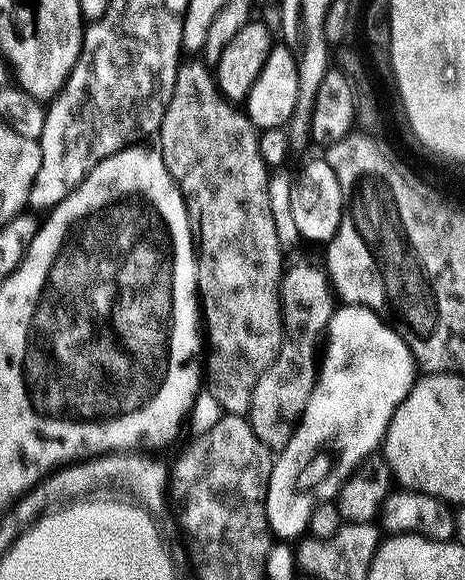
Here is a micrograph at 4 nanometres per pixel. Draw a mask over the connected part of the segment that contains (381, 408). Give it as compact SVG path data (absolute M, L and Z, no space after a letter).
M337 306L328 323L326 343L327 339L328 348L325 351L323 348L322 362L318 367L310 401L300 414L296 432L275 456L280 463L280 503L284 503L284 499L300 499L300 491L324 491L324 476L336 475L336 471L344 471L344 467L348 467L348 459L340 463L336 455L352 455L352 463L360 467L360 455L368 458L383 444L384 434L388 431L398 405L410 393L413 380L418 375L416 360L412 358L400 334L369 307Z

